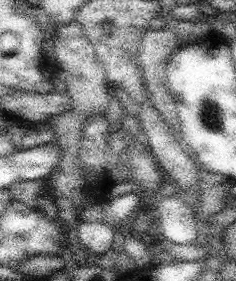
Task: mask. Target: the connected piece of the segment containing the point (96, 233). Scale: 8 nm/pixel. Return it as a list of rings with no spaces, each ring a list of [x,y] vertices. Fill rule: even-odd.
[[[105,221],[83,222],[79,226],[79,242],[87,253],[103,255],[109,252],[116,240],[115,228]]]

